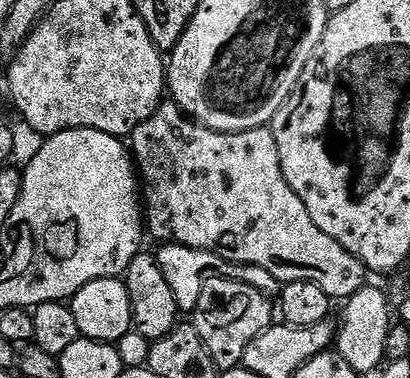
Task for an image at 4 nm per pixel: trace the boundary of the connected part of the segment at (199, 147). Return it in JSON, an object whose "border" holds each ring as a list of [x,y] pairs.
{"border":[[[174,103],[160,104],[158,111],[149,115],[149,119],[141,122],[132,133],[129,134],[129,148],[133,154],[133,160],[137,166],[138,176],[141,178],[141,200],[145,206],[145,229],[159,240],[159,243],[174,243],[186,245],[188,249],[205,249],[209,253],[218,253],[224,258],[230,259],[236,265],[256,265],[265,267],[273,276],[281,282],[289,281],[315,281],[333,299],[348,299],[358,289],[368,284],[369,270],[363,262],[358,261],[352,253],[341,243],[337,243],[309,215],[303,200],[296,195],[293,187],[285,179],[279,162],[277,143],[273,139],[270,128],[247,129],[244,133],[219,133],[215,129],[209,129],[206,125],[200,125],[198,121],[187,116],[178,105]]]}

